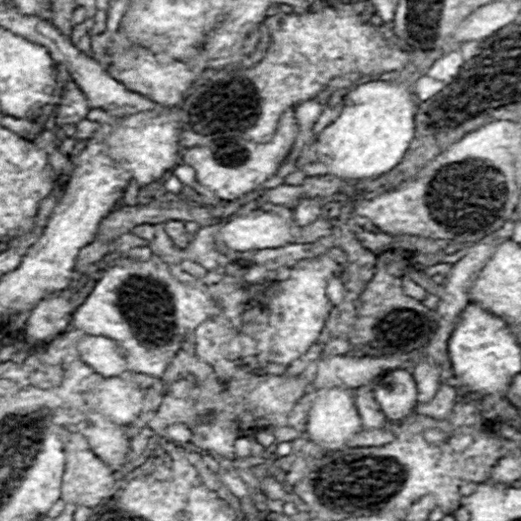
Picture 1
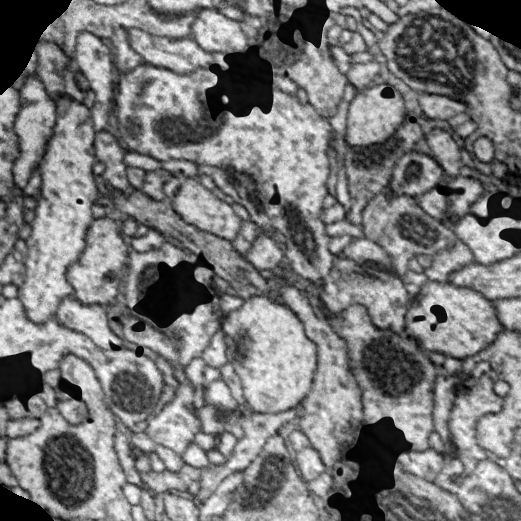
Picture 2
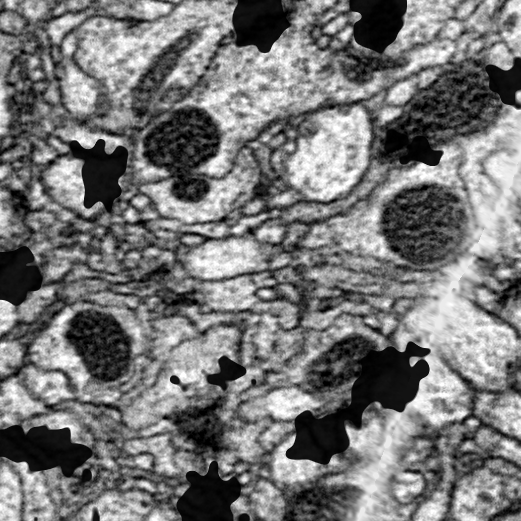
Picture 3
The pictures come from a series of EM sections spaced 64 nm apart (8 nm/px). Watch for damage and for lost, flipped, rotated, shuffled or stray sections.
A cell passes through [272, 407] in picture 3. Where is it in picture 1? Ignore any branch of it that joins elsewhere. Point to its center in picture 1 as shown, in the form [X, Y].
[350, 370]

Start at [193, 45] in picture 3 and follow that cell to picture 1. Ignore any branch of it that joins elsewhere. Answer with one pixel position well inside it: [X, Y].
[207, 25]

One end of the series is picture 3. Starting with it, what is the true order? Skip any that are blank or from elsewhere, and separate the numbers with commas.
3, 1, 2

